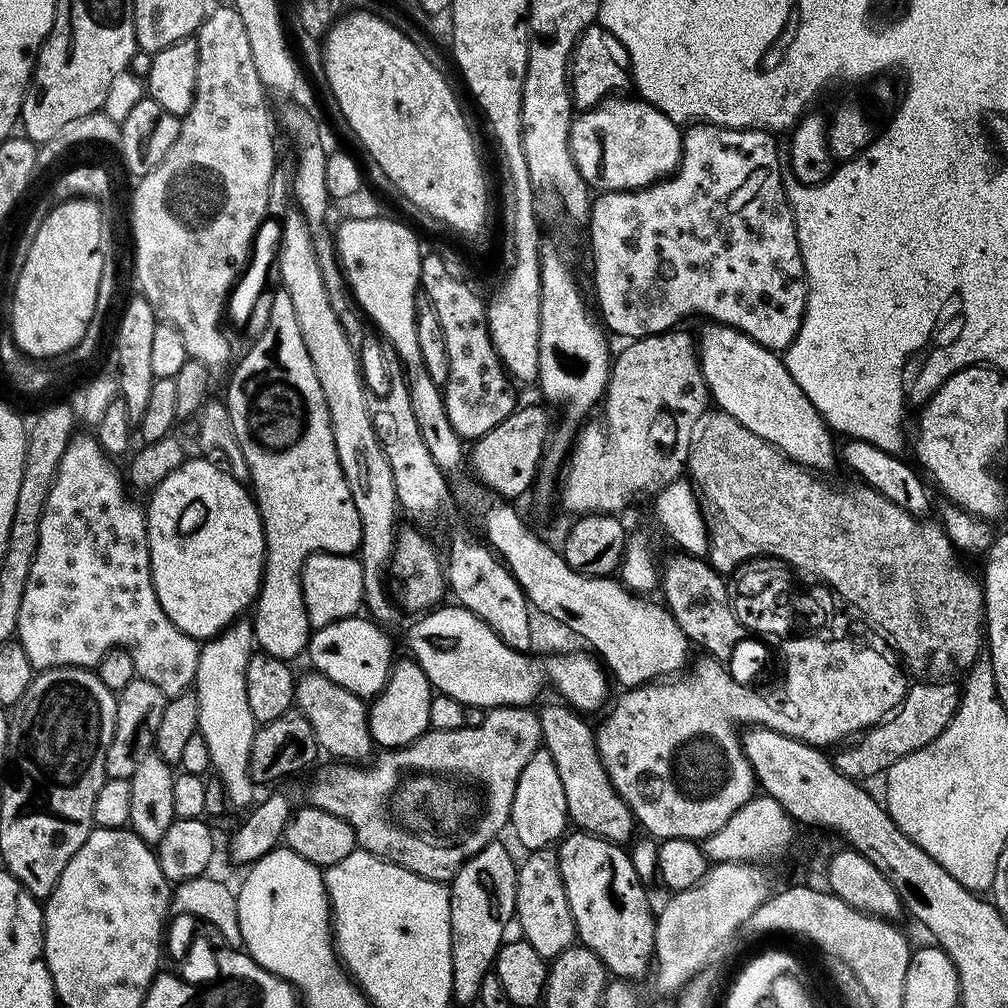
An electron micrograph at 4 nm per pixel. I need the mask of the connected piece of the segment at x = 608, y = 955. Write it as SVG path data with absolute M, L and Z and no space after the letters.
M572 830L559 841L560 873L566 886L566 898L570 902L570 914L574 914L576 934L579 943L589 948L604 963L613 977L629 982L636 979L654 964L656 955L656 921L654 908L648 905L648 896L644 893L645 885L634 870L632 857L621 845L612 844L589 832Z

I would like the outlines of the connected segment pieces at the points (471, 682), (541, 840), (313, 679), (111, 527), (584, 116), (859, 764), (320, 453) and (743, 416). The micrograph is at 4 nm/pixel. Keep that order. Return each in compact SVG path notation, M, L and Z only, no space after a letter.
M447 604L439 605L438 607L431 609L426 612L424 615L421 615L417 620L419 620L416 624L412 625L408 630L408 646L411 651L411 657L419 664L419 666L424 670L430 685L432 685L433 689L439 694L450 697L451 700L457 701L462 704L464 707L471 708L483 708L485 710L491 710L498 707L529 707L534 704L534 700L537 698L538 694L541 692L546 680L548 680L551 686L561 695L559 696L569 707L575 708L576 711L582 714L589 714L588 712L592 712L598 709L606 700L608 696L608 684L610 685L607 673L605 669L601 666L601 663L595 658L592 657L589 653L583 651L575 651L567 654L551 654L547 655L544 659L544 670L542 670L542 666L538 662L532 663L528 658L529 655L526 655L523 651L512 649L505 641L503 641L502 637L497 635L495 631L490 627L490 625L484 622L480 617L476 614L472 613L472 611L466 609L462 605L459 604L451 604L452 606L446 606Z
M536 752L530 762L526 762L514 790L510 832L516 835L517 842L524 850L535 850L555 845L565 835L569 824L566 790L562 790L558 766L554 766L554 758L550 758L548 752Z
M308 670L296 681L295 707L305 716L316 735L316 743L340 762L364 762L373 755L374 743L368 729L369 705L361 697L342 690L320 672Z
M73 435L66 446L66 454L62 454L62 462L58 466L58 474L54 478L54 486L50 486L50 494L46 498L46 506L42 510L42 522L38 526L38 554L34 554L34 562L30 566L30 578L26 578L26 591L22 593L22 607L18 609L15 639L19 640L22 650L26 650L26 658L30 658L33 669L46 668L91 668L95 669L100 660L112 648L122 648L129 652L136 667L139 679L154 682L158 690L162 690L165 698L180 696L193 687L201 645L193 636L188 636L162 610L158 602L158 594L154 590L152 581L152 567L150 566L150 546L148 545L148 518L143 507L128 500L129 489L126 487L125 477L116 469L117 461L109 456L101 446L95 435Z
M616 94L573 119L568 145L589 189L597 193L632 192L663 180L679 168L682 132L654 105Z
M948 678L921 679L913 683L905 694L904 700L891 716L880 720L872 728L864 729L851 743L844 746L849 746L849 748L839 749L841 752L834 756L836 769L851 780L864 782L867 781L867 776L878 775L879 777L887 773L890 765L898 762L898 758L906 754L914 754L914 750L922 750L927 744L934 742L934 738L938 738L938 734L946 730L946 726L952 720L952 715L956 713L960 705L961 685L952 683L956 682Z
M283 290L272 292L270 318L259 332L260 337L253 342L252 349L237 362L232 372L226 403L230 410L230 422L234 422L234 438L238 438L238 446L242 446L250 488L264 524L264 574L254 601L256 616L251 617L254 640L259 651L292 662L299 652L301 655L307 649L310 635L300 585L304 562L316 553L355 553L362 538L362 518L358 518L358 506L354 506L346 474L338 462L330 410L326 406L322 386L318 386L314 362L310 362L310 354L306 354L290 294Z
M715 322L705 323L705 328L698 335L698 355L700 357L700 374L708 384L708 395L714 401L715 407L721 412L730 414L734 418L738 418L738 422L742 422L742 426L746 426L746 430L754 430L754 434L758 434L758 438L766 438L766 442L770 442L775 448L780 448L794 462L798 462L804 468L811 468L820 474L828 474L828 471L835 466L836 460L838 464L838 452L832 449L832 439L834 433L824 419L818 414L818 410L810 402L810 398L806 398L806 394L802 394L802 386L798 386L798 382L794 382L794 378L790 378L790 370L786 370L783 359L773 349L764 348L757 340L752 340L746 334L736 331L734 328L725 328L722 324Z

